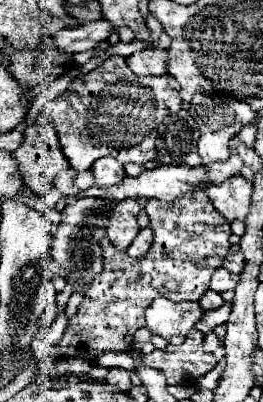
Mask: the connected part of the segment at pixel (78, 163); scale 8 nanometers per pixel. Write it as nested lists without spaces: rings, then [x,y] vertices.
[[[111,56],[101,66],[91,70],[89,74],[83,74],[77,80],[73,80],[69,90],[65,94],[61,94],[57,100],[47,102],[39,116],[49,116],[49,122],[53,124],[53,128],[59,134],[63,154],[69,160],[71,168],[77,172],[89,170],[91,164],[103,156],[113,156],[121,164],[127,164],[127,162],[145,164],[157,156],[155,138],[157,138],[157,126],[161,124],[163,116],[177,114],[181,110],[179,90],[181,90],[181,86],[173,76],[163,76],[163,86],[155,86],[155,88],[141,86],[139,76],[135,76],[131,72],[125,58]]]

